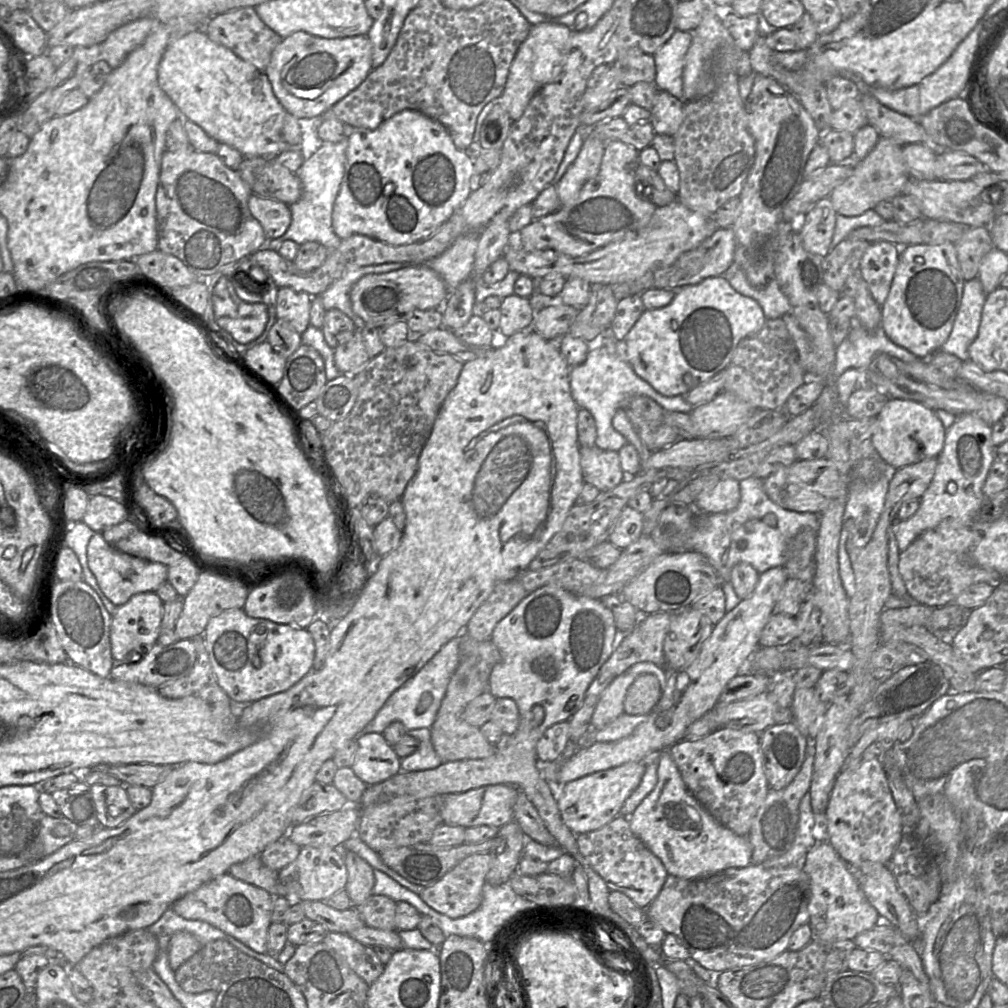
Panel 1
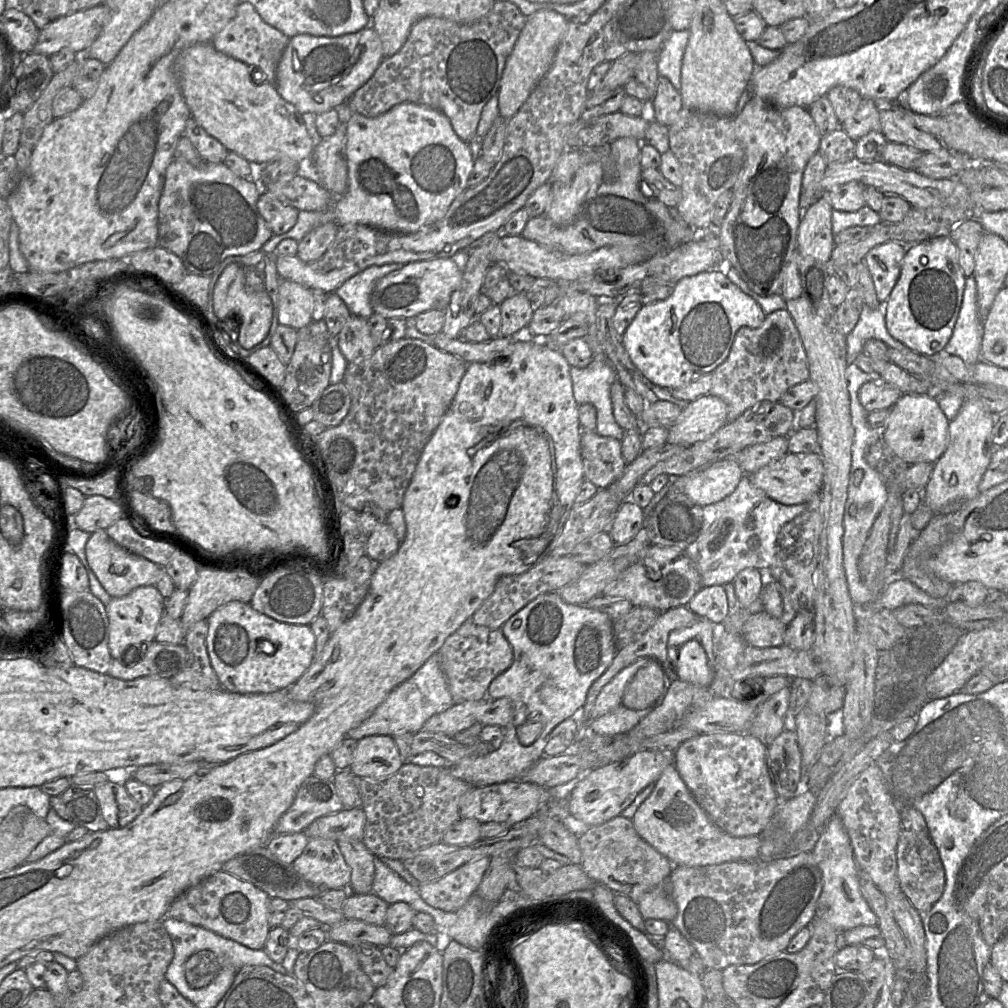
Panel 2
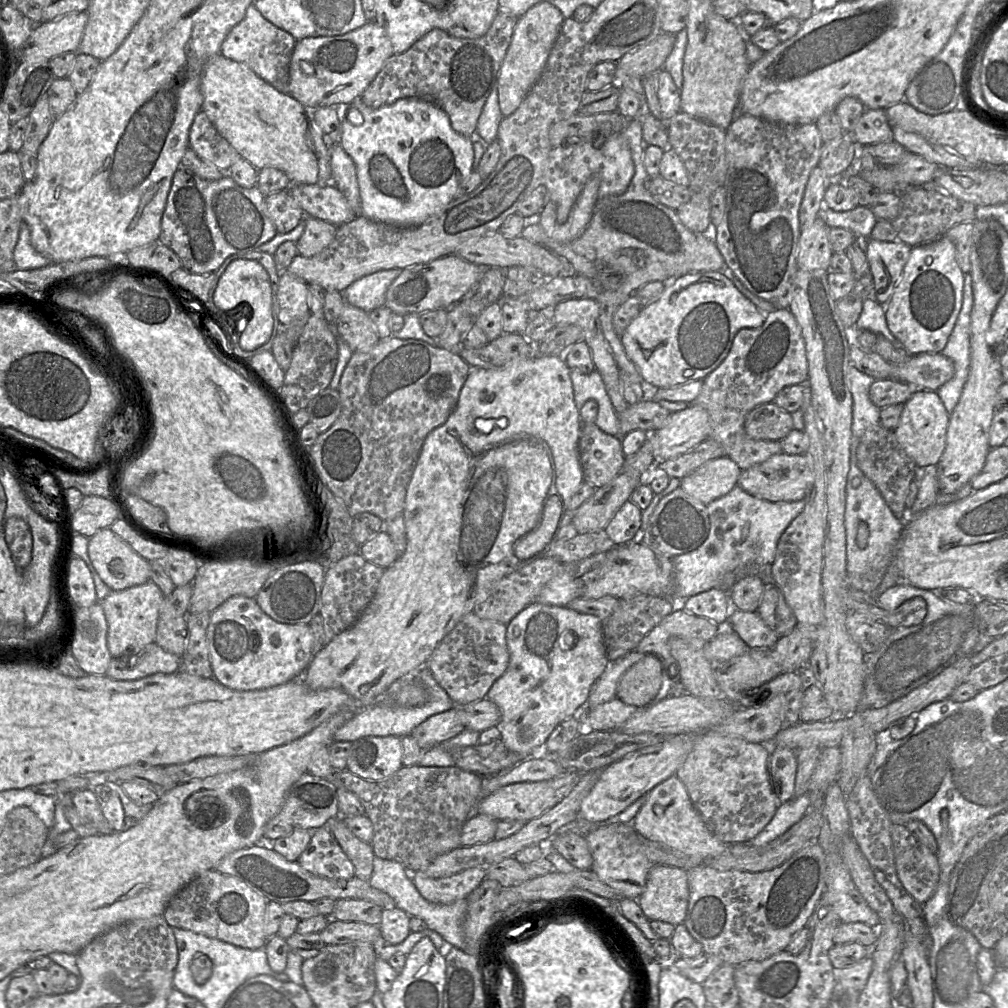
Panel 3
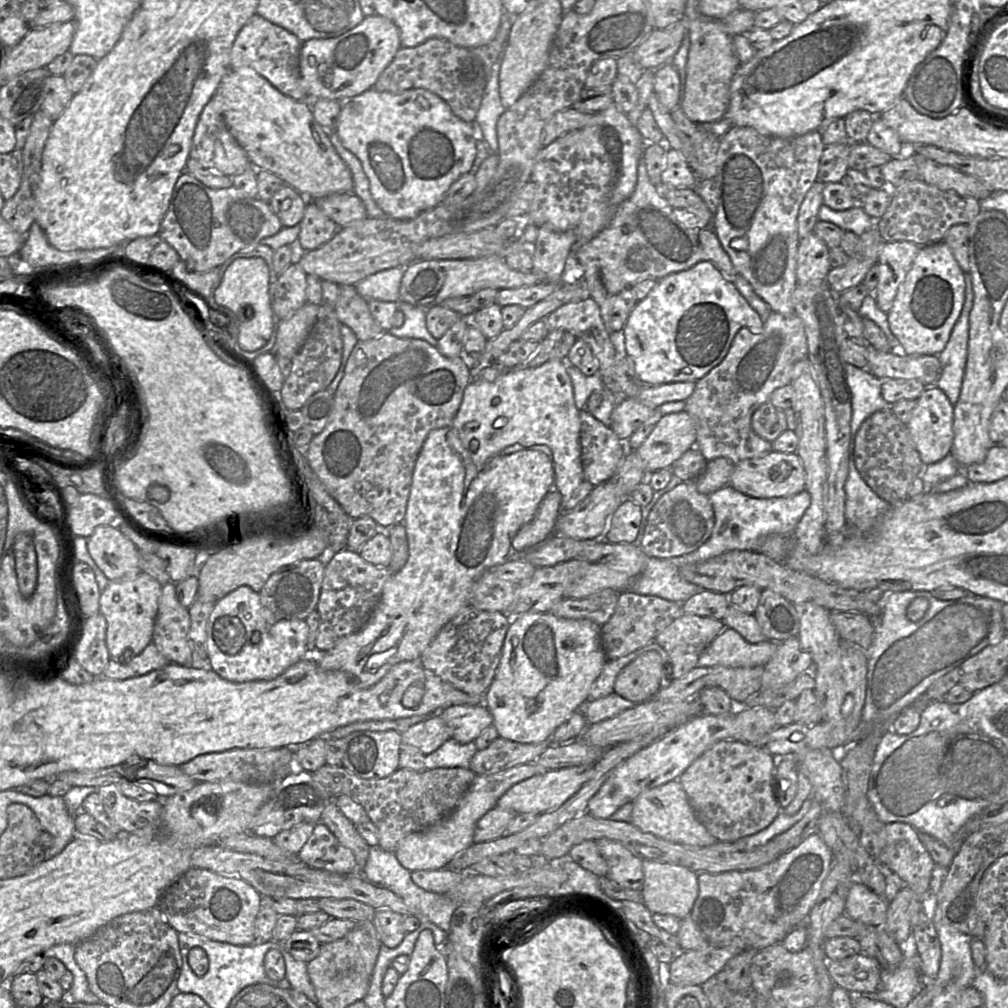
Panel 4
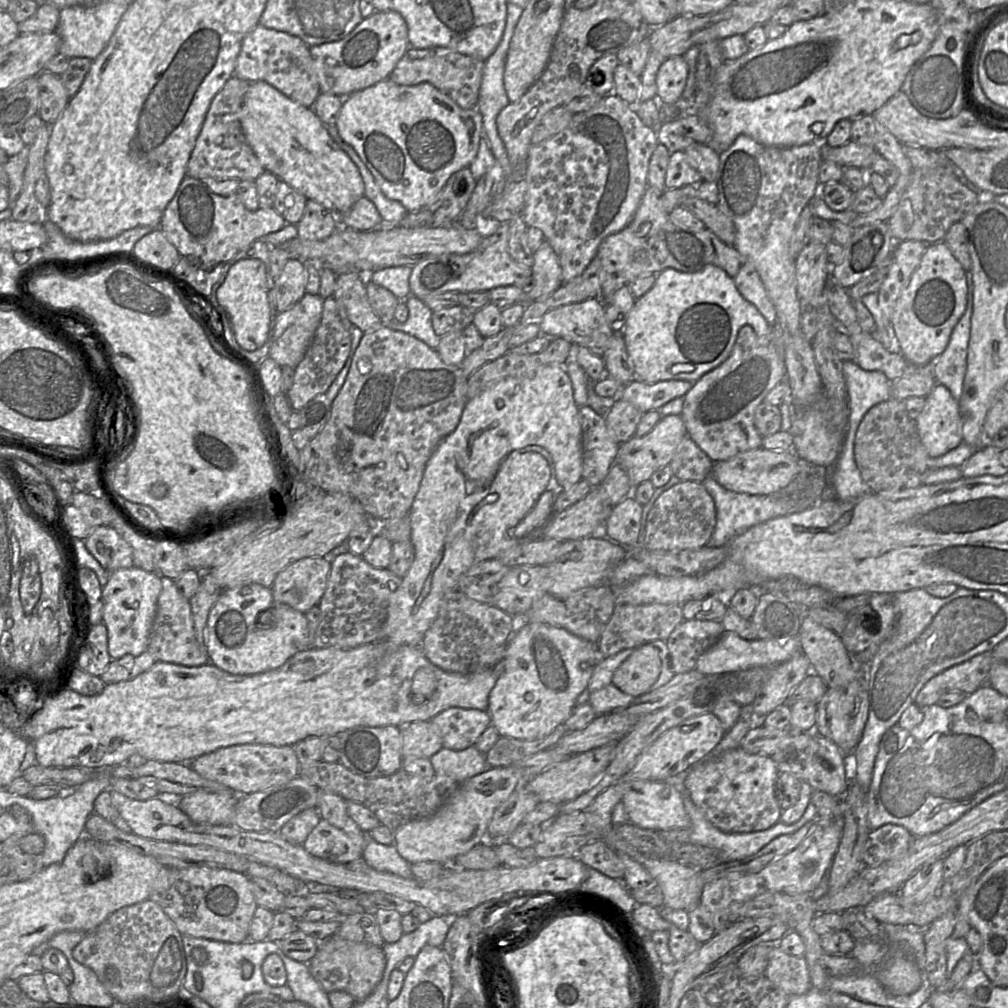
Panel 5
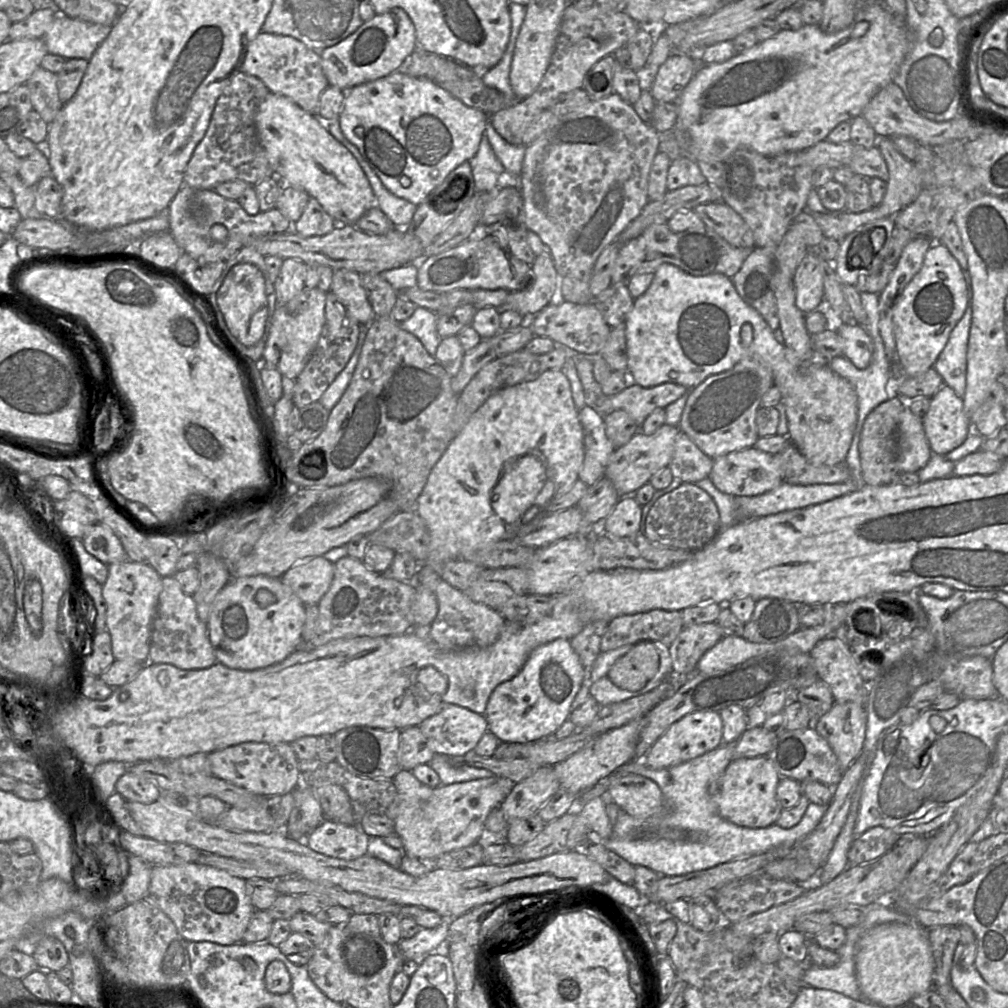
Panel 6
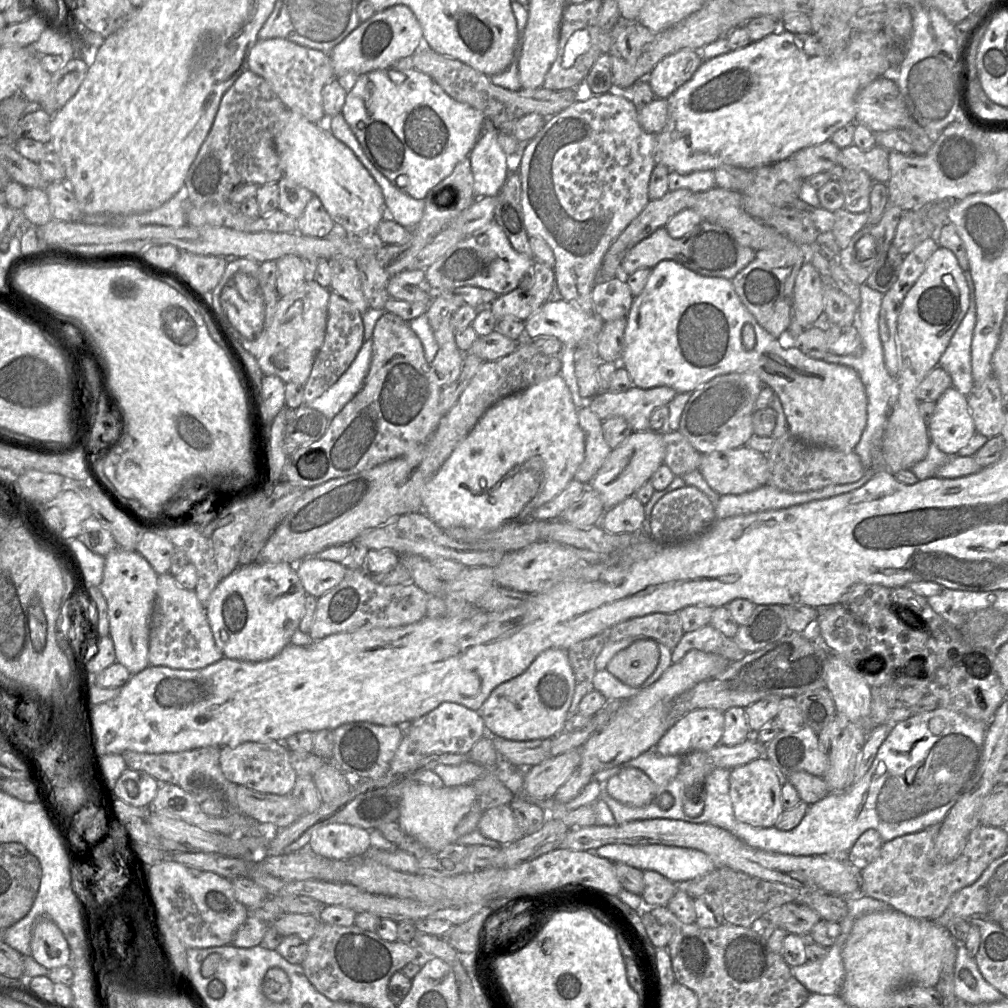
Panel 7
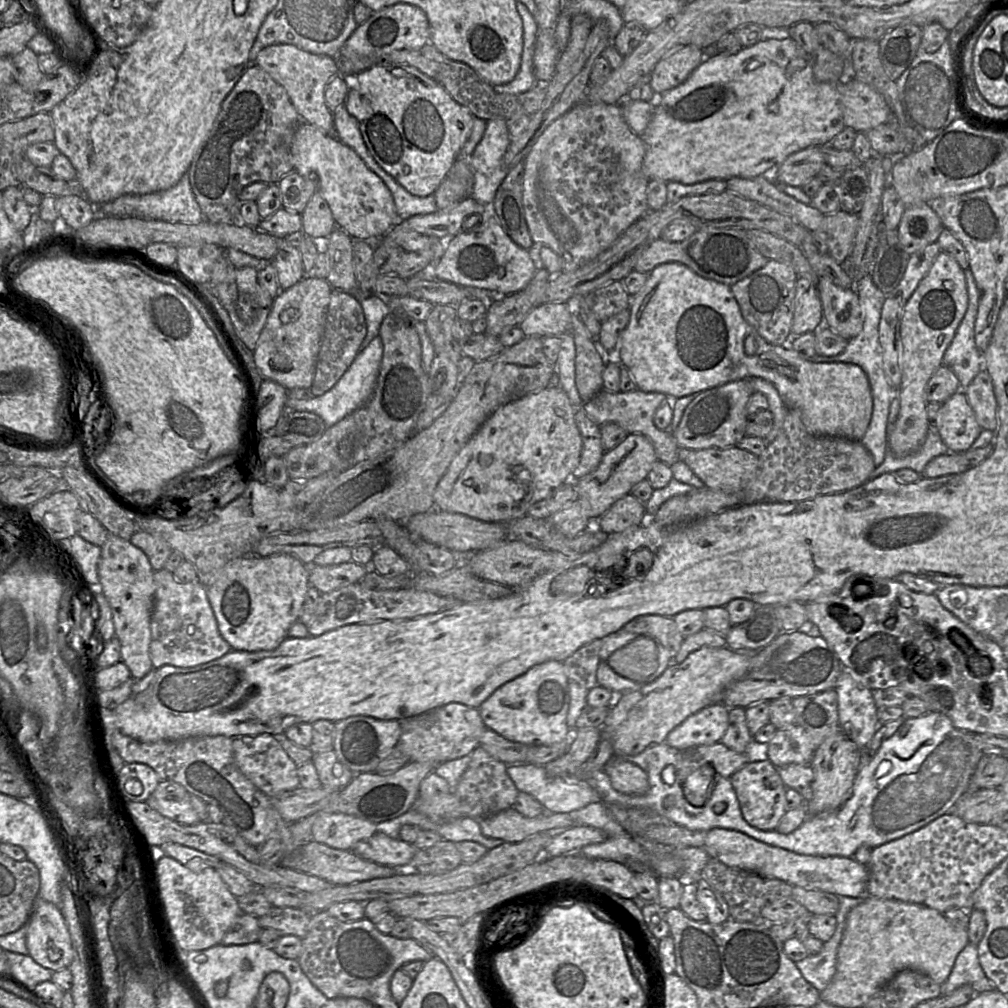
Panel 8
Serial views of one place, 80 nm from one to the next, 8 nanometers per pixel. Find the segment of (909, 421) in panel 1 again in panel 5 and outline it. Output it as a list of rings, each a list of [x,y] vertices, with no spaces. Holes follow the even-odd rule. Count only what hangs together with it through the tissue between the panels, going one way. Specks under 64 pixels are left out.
[[[936,384],[925,398],[925,405],[914,422],[919,442],[930,458],[939,458],[963,442],[959,404],[950,391],[941,384]]]

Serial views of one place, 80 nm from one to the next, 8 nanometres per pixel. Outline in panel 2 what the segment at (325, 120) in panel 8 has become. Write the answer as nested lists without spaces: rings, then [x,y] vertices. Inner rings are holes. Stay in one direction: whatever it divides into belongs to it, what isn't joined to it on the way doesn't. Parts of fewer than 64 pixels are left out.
[[[246,1],[239,4],[236,16],[213,37],[211,43],[216,50],[260,68],[265,74],[265,81],[274,85],[276,69],[289,40],[288,36],[261,18],[253,1]]]

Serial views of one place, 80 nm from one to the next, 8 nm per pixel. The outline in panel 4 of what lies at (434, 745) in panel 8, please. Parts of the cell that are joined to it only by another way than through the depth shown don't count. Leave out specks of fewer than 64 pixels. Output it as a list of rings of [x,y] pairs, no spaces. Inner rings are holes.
[[[452,705],[439,711],[439,715],[452,731],[452,738],[461,744],[475,739],[489,726],[493,717],[489,709],[479,705]]]

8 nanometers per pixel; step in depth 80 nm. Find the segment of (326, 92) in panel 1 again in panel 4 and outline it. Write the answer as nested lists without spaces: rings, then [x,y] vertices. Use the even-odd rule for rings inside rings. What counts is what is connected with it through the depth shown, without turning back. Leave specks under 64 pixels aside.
[[[377,14],[365,17],[356,27],[338,37],[303,42],[300,73],[308,99],[339,101],[372,89],[400,48],[398,27],[390,19]]]

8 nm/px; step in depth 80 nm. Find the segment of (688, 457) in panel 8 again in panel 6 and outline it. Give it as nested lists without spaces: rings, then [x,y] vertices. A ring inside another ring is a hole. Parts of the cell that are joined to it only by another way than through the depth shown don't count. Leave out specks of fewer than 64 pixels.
[[[754,446],[715,458],[708,477],[718,490],[734,497],[759,495],[783,483],[779,454],[767,453]]]

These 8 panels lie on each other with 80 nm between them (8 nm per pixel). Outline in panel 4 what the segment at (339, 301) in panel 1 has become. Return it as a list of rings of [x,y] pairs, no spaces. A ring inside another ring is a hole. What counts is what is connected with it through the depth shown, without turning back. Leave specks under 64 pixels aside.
[[[398,266],[372,274],[355,284],[356,290],[368,301],[381,300],[398,303],[405,268]]]

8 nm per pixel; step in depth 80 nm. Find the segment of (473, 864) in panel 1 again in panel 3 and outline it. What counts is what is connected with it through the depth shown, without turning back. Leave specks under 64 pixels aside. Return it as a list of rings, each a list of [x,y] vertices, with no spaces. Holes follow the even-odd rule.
[[[469,868],[452,876],[430,878],[423,871],[412,873],[412,881],[423,898],[436,904],[466,899],[486,878],[488,868]]]

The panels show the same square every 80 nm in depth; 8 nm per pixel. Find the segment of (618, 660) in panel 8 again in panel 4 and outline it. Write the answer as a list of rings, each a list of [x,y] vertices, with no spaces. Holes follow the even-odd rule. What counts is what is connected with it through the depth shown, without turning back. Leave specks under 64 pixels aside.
[[[648,651],[627,664],[617,675],[614,692],[635,704],[654,698],[660,688],[663,662],[656,651]]]

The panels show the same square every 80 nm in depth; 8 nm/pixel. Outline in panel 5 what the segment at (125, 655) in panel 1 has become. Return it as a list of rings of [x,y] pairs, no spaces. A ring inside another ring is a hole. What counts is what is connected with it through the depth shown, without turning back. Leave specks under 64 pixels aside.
[[[138,567],[122,568],[110,573],[102,589],[103,623],[108,631],[108,652],[111,659],[126,654],[139,656],[148,650],[157,602],[162,592],[161,576]]]

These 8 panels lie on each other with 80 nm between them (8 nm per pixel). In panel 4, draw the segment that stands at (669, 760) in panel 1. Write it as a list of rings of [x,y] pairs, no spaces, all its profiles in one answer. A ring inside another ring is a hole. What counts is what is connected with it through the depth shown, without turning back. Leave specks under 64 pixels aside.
[[[672,780],[646,790],[632,803],[631,823],[643,832],[670,842],[695,847],[709,846],[717,841],[697,818],[679,780]]]

